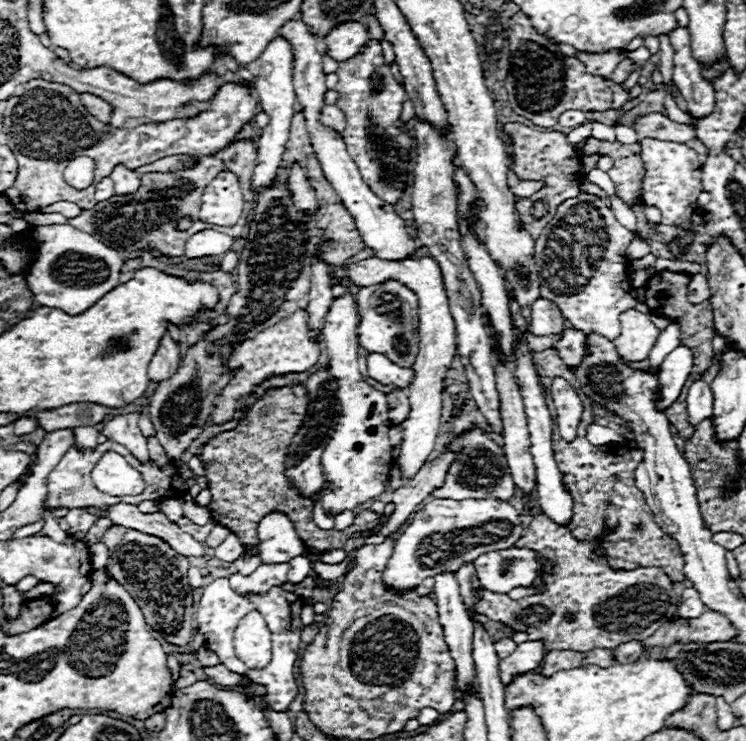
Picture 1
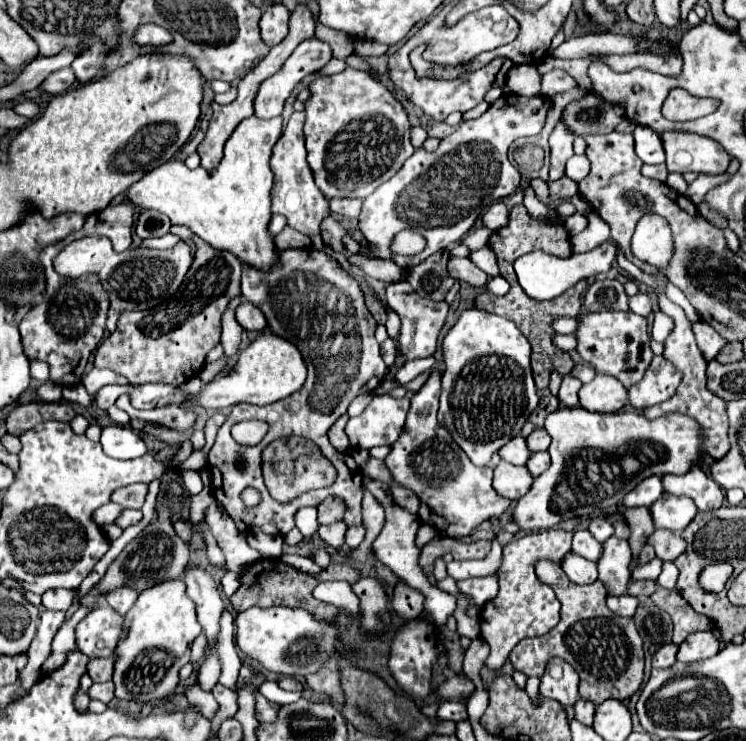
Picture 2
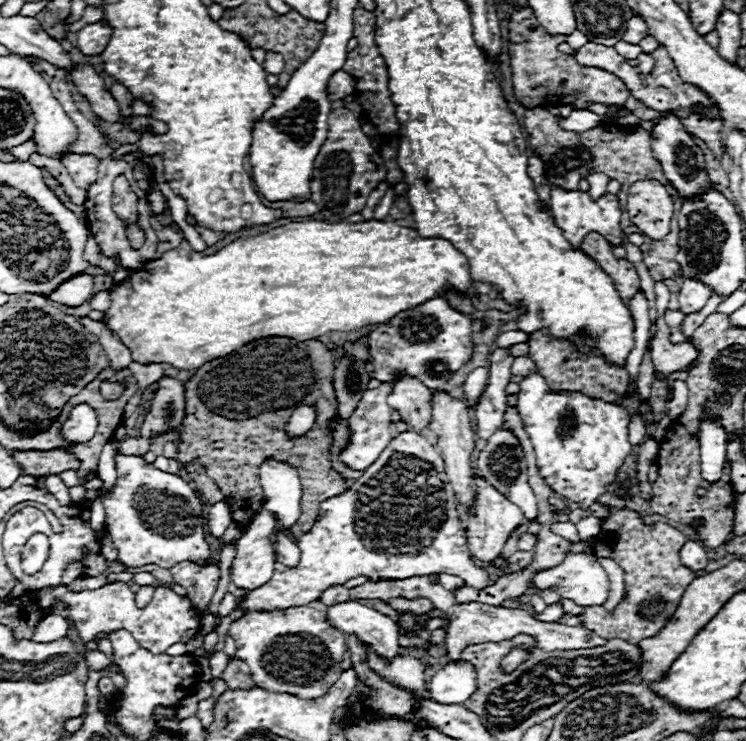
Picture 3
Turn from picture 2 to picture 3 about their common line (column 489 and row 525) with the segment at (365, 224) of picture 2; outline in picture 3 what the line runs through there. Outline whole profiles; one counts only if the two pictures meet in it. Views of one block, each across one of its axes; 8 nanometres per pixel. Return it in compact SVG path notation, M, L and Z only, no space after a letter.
M116 456L118 466L118 484L114 492L104 498L106 510L106 524L108 532L118 546L118 558L124 566L144 566L144 564L158 564L162 568L172 568L178 562L194 562L198 566L208 566L212 558L212 548L206 538L204 526L204 508L206 504L202 498L192 490L192 486L180 478L178 474L166 474L152 464L146 464L140 456Z

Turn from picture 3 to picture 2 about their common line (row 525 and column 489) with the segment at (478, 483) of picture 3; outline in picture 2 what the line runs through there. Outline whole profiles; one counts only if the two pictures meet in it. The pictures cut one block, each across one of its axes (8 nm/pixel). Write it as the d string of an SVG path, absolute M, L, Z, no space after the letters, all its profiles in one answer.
M430 372L424 386L414 394L410 412L402 436L392 444L392 452L386 456L386 466L396 484L412 490L420 498L422 524L434 526L450 538L470 536L482 522L500 520L512 506L508 498L502 498L492 488L492 468L474 466L470 458L456 446L450 434L438 420L438 396L440 396L440 372Z

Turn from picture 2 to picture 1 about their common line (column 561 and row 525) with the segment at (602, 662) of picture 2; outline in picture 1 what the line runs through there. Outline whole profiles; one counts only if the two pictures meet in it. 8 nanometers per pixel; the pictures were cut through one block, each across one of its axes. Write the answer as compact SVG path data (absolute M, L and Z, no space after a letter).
M548 348L544 352L534 352L534 366L538 372L538 378L542 382L542 386L548 390L552 380L556 376L566 378L568 382L572 382L572 386L576 389L582 403L584 405L584 414L582 421L577 429L577 436L572 442L566 442L558 431L553 432L552 450L554 450L554 460L562 472L562 482L564 488L570 492L572 496L572 520L568 524L568 528L572 530L574 536L578 536L578 540L584 538L594 538L602 532L604 522L610 526L618 524L618 530L614 534L608 536L604 548L610 556L610 564L614 568L622 568L622 570L634 570L640 566L658 566L662 568L674 582L684 578L684 558L680 554L680 546L674 538L670 538L668 534L664 534L656 522L654 522L654 514L650 512L642 492L636 488L634 484L634 470L638 468L638 464L644 458L644 452L638 448L636 452L620 452L620 448L610 448L610 446L592 446L586 440L586 424L594 422L592 416L592 402L586 400L586 395L580 388L580 383L576 382L574 374L570 372L570 368L562 362L562 358L558 356L556 350Z

